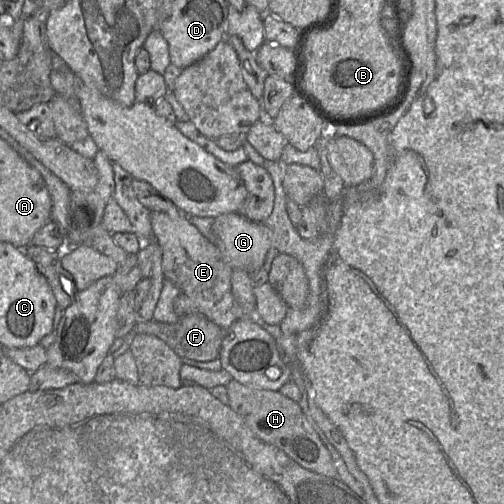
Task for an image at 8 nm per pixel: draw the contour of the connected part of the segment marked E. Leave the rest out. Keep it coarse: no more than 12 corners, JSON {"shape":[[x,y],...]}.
{"shape":[[151,212],[163,272],[223,331],[233,269],[188,216]]}

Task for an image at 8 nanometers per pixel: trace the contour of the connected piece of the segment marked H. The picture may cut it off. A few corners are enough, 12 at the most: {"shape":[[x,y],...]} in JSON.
{"shape":[[227,385],[230,408],[298,466],[338,479],[317,425],[279,391]]}

